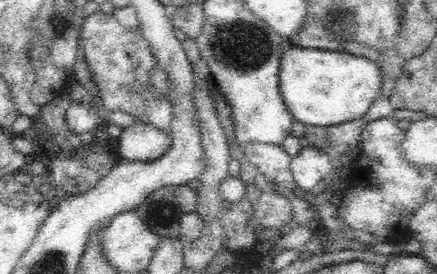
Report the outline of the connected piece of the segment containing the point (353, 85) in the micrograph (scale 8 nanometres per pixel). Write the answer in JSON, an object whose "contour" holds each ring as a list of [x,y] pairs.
{"contour":[[[291,47],[281,55],[279,72],[281,95],[295,120],[312,126],[331,127],[360,122],[373,100],[381,93],[382,75],[379,66],[364,56],[325,49]]]}

